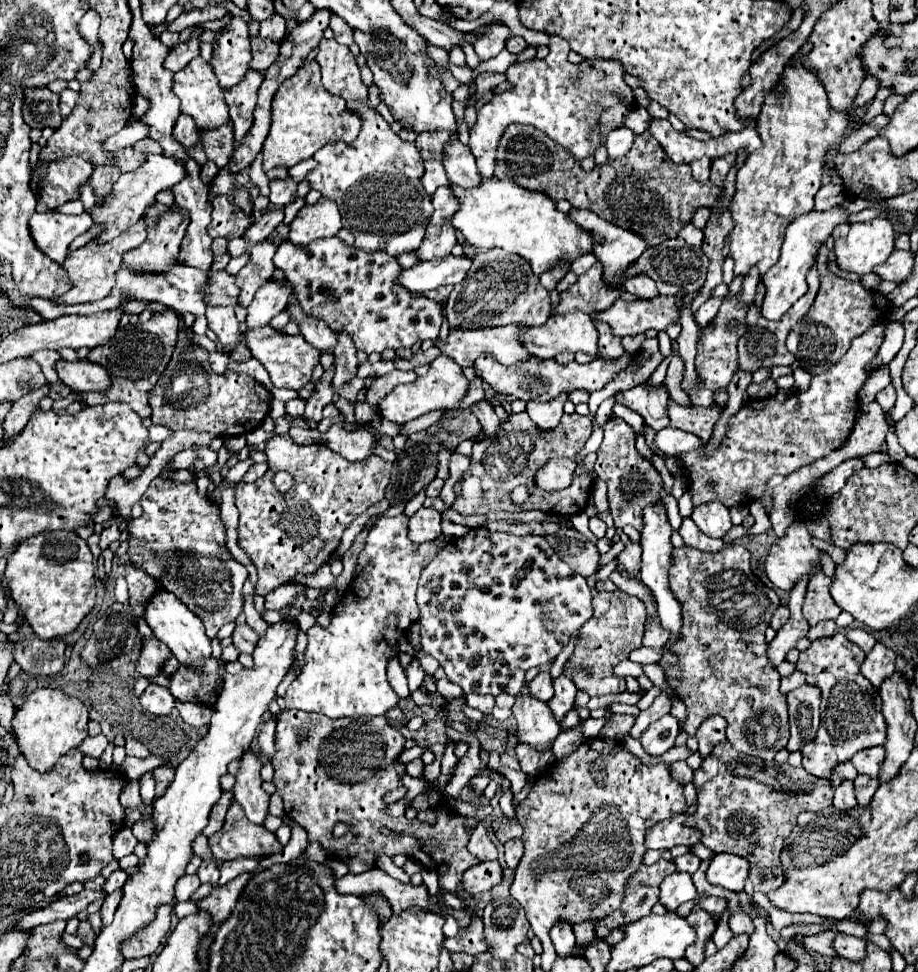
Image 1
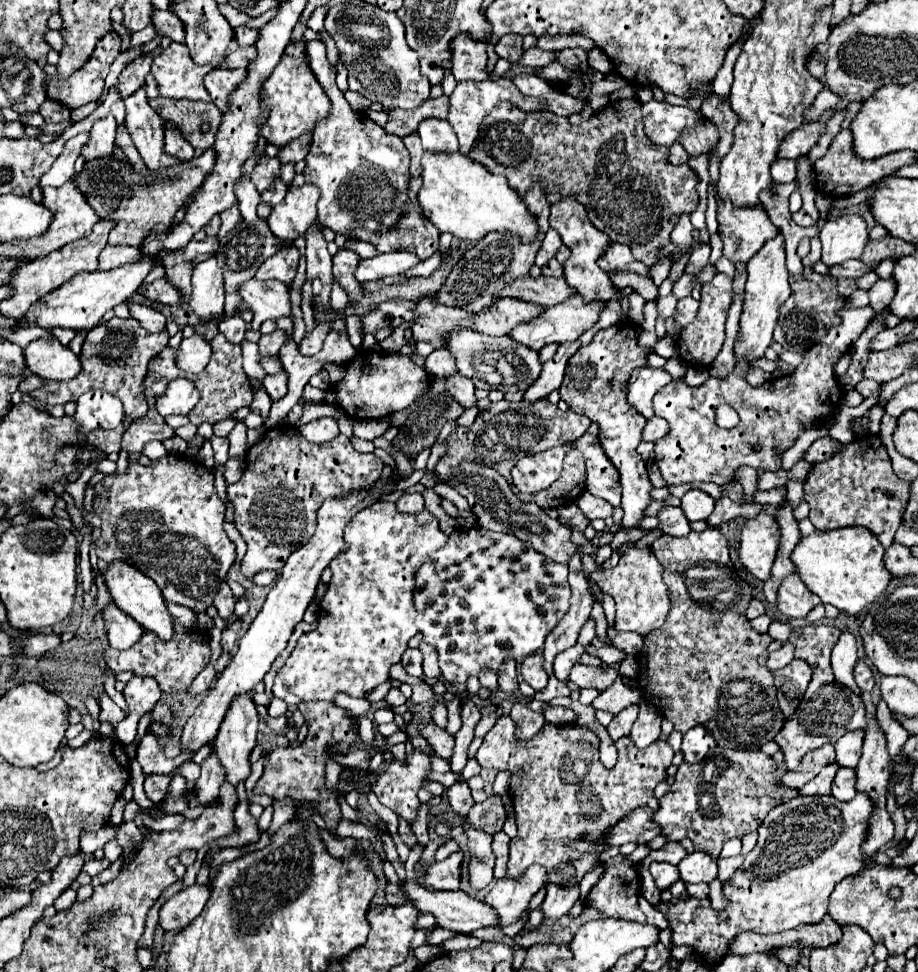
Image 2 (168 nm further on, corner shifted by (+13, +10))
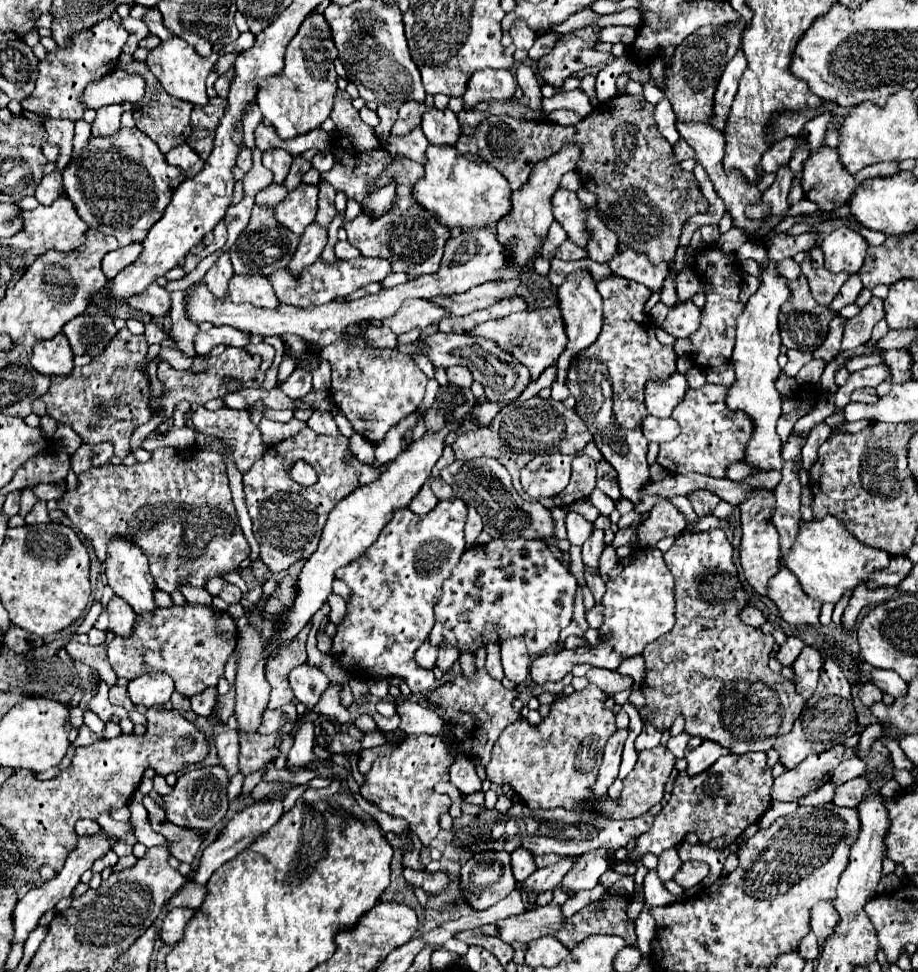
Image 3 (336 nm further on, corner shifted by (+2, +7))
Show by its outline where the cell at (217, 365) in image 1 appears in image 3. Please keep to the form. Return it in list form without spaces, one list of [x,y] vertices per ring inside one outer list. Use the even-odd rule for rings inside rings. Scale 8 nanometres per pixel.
[[[163,345],[159,357],[161,357],[163,361],[169,361],[169,365],[175,367],[175,369],[191,369],[191,363],[195,363],[195,359],[199,359],[199,355],[189,357],[189,355],[185,355],[183,351],[179,351],[179,349],[175,349],[175,347],[169,347],[169,345]]]

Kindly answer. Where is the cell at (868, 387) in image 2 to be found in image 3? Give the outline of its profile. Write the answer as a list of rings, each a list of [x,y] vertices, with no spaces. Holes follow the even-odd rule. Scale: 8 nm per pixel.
[[[859,389],[859,391],[853,391],[851,395],[851,401],[861,401],[861,403],[877,403],[879,401],[879,395],[875,389]]]

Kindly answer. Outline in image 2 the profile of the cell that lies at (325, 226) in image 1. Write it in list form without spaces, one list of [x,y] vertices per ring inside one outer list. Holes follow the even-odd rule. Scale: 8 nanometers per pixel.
[[[304,184],[302,188],[290,186],[286,198],[272,206],[268,216],[268,226],[276,238],[294,242],[308,230],[308,224],[316,220],[316,202],[320,200],[318,192],[320,190],[314,184]]]

